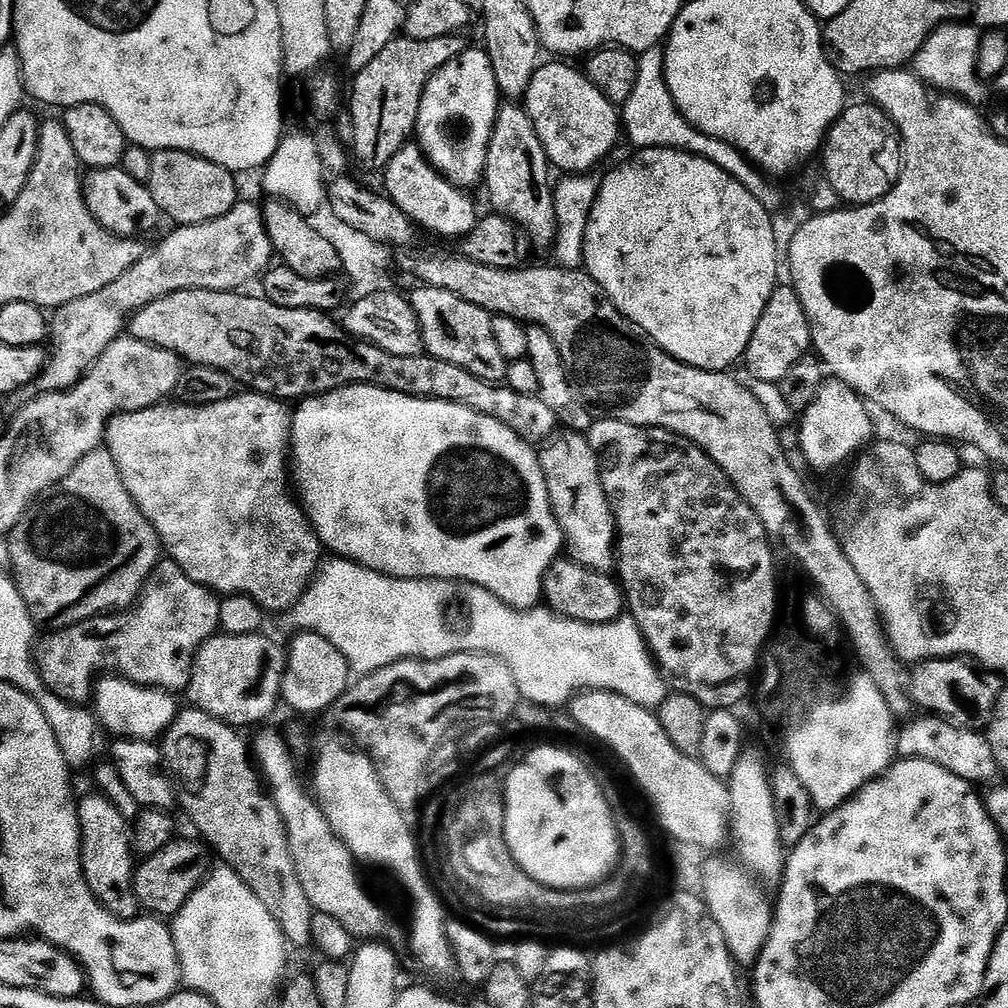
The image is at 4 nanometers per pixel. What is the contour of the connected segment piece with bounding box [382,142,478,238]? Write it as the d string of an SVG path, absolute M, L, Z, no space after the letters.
M409 142L403 148L400 148L398 154L394 154L394 158L384 169L382 179L384 179L385 188L383 188L383 191L388 199L394 201L412 219L413 224L419 226L423 231L425 228L426 231L437 232L440 236L460 236L459 238L464 238L467 237L470 230L474 230L478 213L476 213L475 206L472 205L471 198L468 197L469 193L457 188L445 176L436 171L429 164L427 156L420 149L419 143Z

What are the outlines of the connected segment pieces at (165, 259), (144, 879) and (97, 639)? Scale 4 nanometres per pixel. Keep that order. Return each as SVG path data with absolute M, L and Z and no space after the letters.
M238 202L222 218L214 218L210 222L201 224L186 224L171 229L173 232L157 246L156 249L145 251L144 257L122 278L110 282L110 286L102 286L94 294L86 294L86 298L78 298L74 302L66 302L55 309L50 316L50 355L43 372L40 373L38 388L41 393L45 392L67 392L79 383L98 360L119 336L125 335L126 325L137 312L141 312L146 306L158 302L175 292L182 290L210 290L211 292L234 292L243 289L243 284L248 284L252 279L269 271L272 258L274 260L274 249L272 239L268 236L268 225L264 220L261 205L244 204Z
M173 839L162 850L151 853L144 865L136 868L136 893L145 913L157 918L175 917L185 902L208 879L214 868L214 856L207 844L196 840Z
M161 559L156 569L148 575L135 604L119 614L96 616L69 628L49 631L45 635L48 637L41 644L39 641L35 649L34 663L45 686L54 695L61 696L69 704L77 706L93 699L94 685L101 674L115 674L146 688L158 688L173 694L183 693L191 682L197 652L206 641L217 635L220 626L218 604L212 599L214 593L211 588L195 584L184 573L182 566L178 566L172 559Z

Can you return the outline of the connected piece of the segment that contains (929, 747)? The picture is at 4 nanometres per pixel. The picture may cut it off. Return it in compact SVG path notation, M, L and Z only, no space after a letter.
M920 714L917 720L912 719L905 719L898 728L896 750L899 759L934 762L950 770L950 774L958 774L958 778L968 781L973 786L981 786L980 784L984 783L987 785L997 779L995 776L998 776L998 769L994 750L990 750L990 742L983 731L962 728L959 724L935 714Z

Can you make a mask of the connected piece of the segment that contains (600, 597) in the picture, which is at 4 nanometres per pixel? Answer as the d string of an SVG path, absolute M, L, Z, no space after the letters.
M571 558L556 559L544 575L543 603L559 617L577 620L579 623L611 624L621 619L626 608L625 593L621 585L615 579L612 581L604 572L607 571L593 570L587 564L577 564Z

